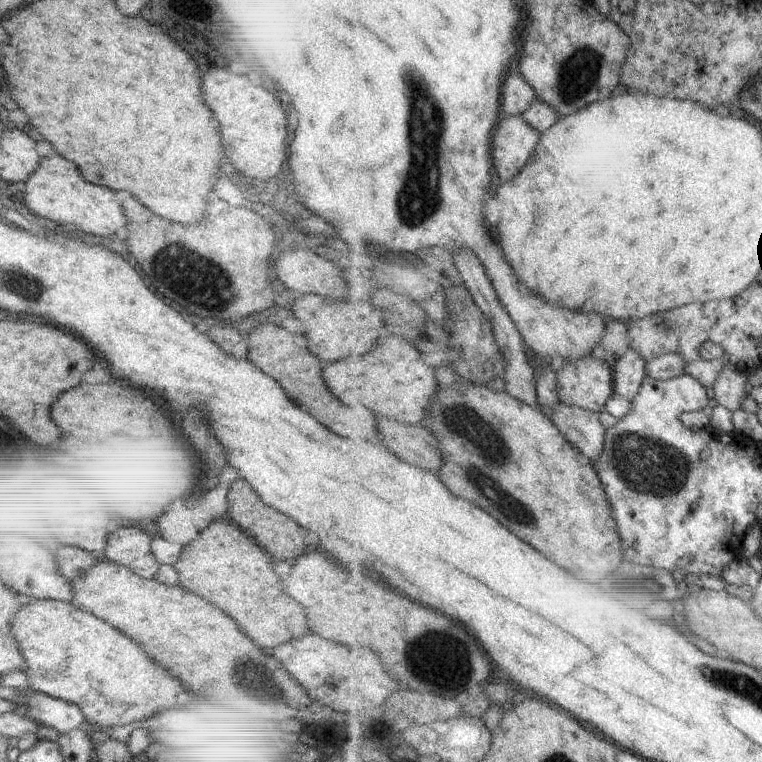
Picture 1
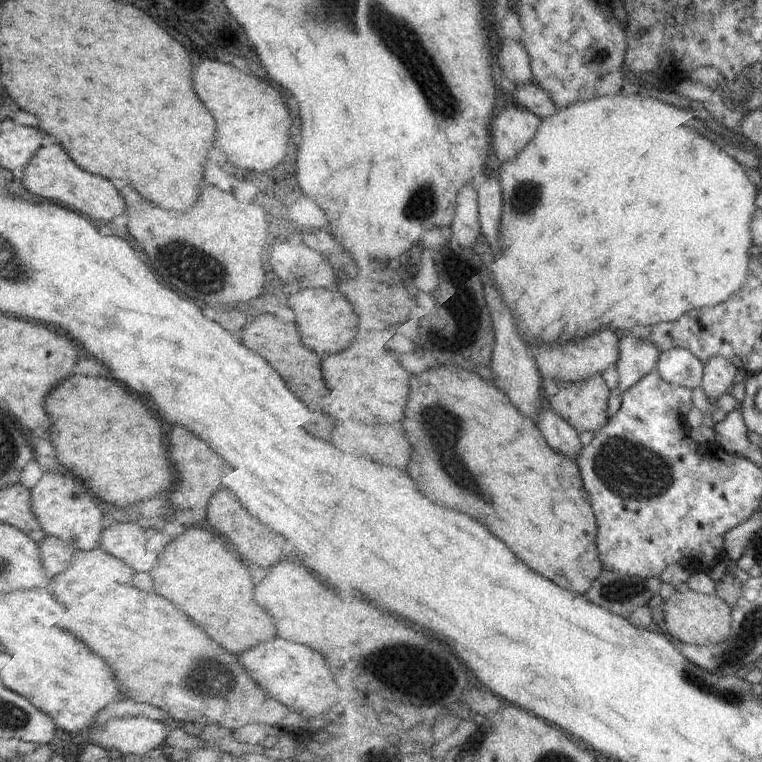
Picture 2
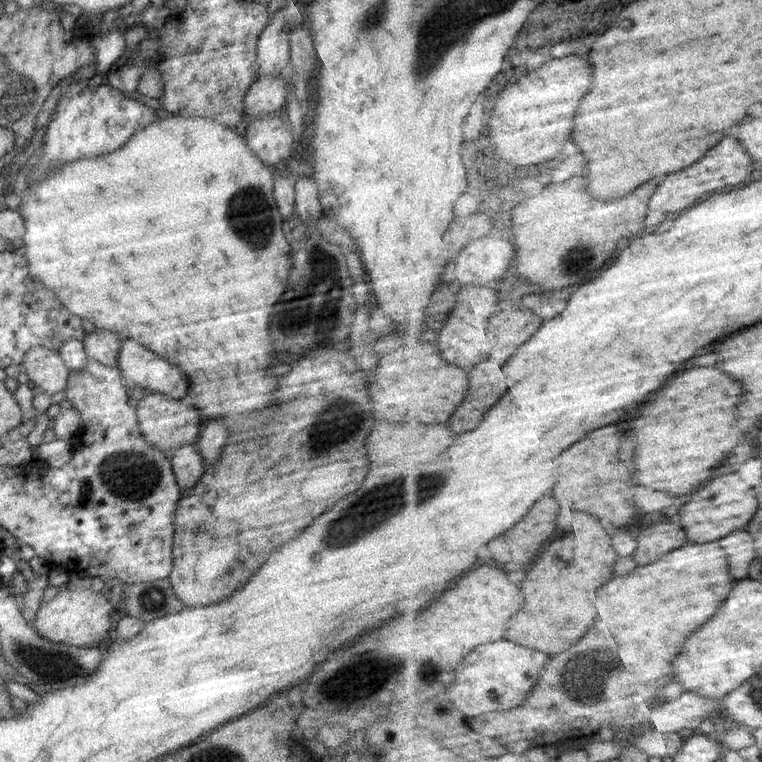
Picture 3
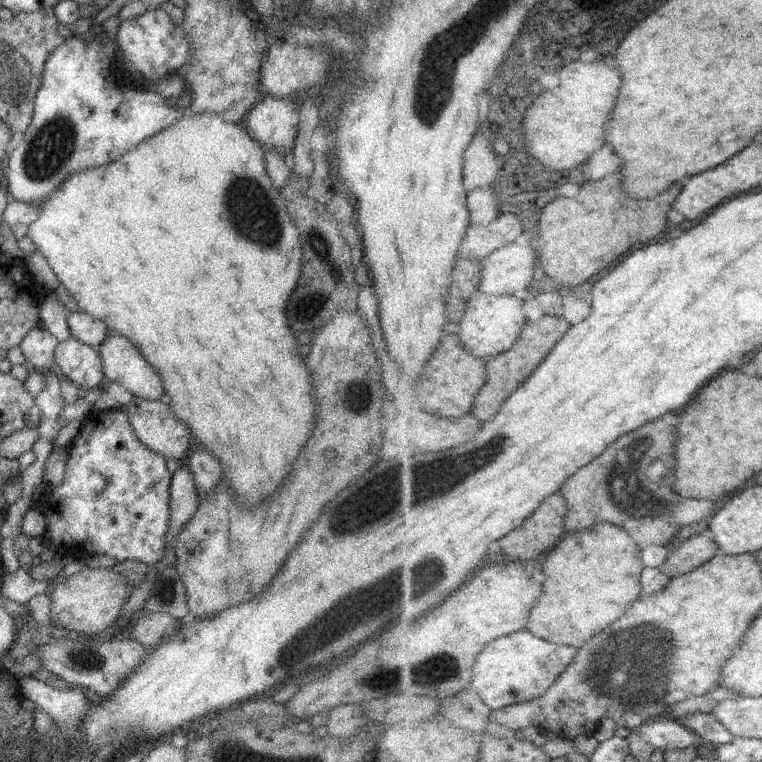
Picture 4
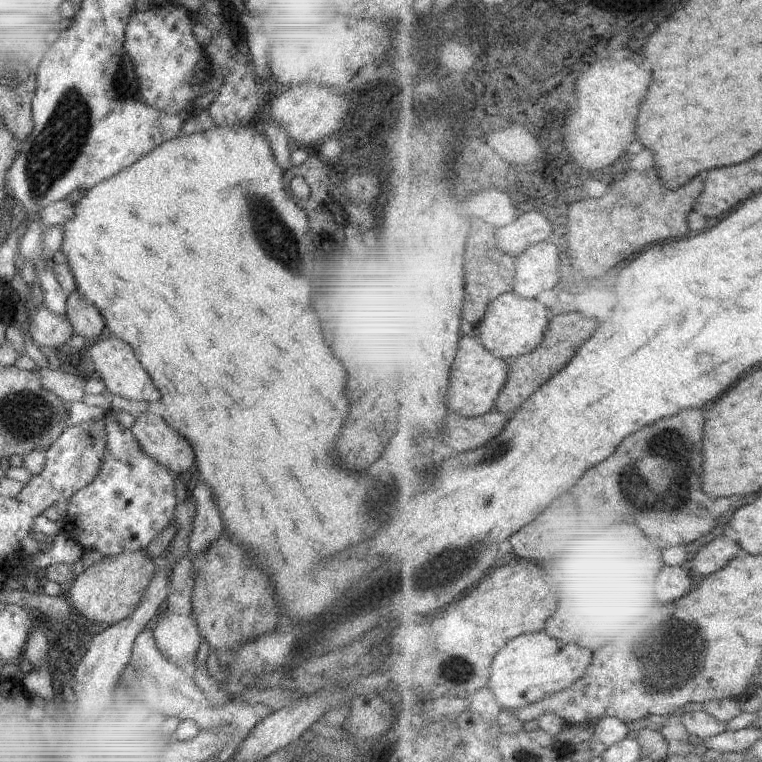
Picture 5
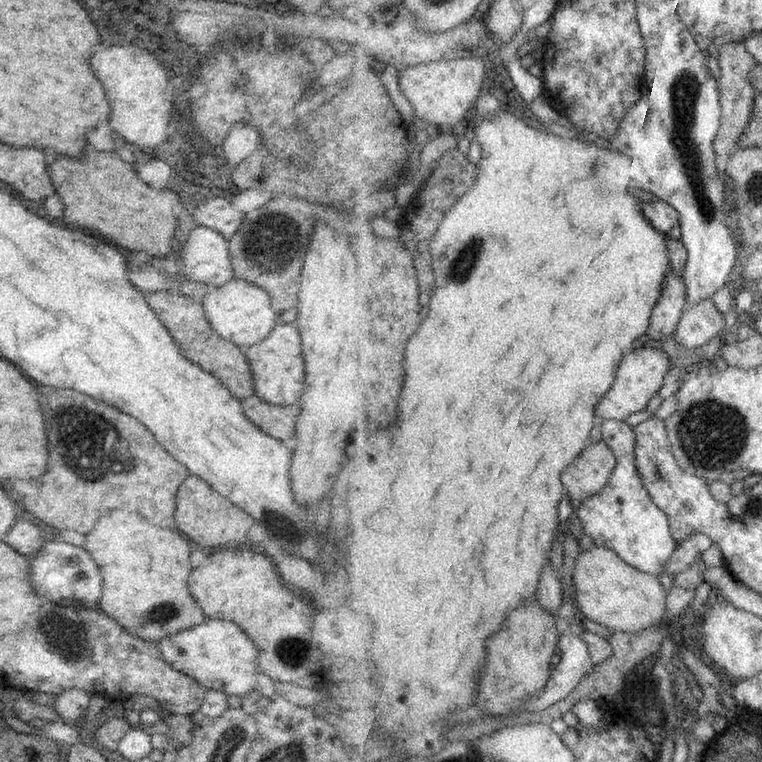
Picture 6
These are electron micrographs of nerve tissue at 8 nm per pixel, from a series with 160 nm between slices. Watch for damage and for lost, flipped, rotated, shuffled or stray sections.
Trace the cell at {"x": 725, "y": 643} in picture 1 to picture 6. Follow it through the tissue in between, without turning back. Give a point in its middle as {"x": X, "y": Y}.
{"x": 606, "y": 591}

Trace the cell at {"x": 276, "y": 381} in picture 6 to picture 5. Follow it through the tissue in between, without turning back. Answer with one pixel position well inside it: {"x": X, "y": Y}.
{"x": 478, "y": 379}

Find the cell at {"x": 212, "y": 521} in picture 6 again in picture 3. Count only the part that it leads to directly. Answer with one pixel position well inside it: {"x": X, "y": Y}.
{"x": 522, "y": 545}

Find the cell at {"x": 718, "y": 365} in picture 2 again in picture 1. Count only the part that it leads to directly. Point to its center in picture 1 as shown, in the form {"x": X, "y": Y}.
{"x": 731, "y": 387}

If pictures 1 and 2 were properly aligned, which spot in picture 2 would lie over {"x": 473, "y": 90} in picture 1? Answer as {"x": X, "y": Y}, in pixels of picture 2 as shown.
{"x": 481, "y": 84}

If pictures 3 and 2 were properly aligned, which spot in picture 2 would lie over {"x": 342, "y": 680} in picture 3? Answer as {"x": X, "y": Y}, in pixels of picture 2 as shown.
{"x": 416, "y": 677}

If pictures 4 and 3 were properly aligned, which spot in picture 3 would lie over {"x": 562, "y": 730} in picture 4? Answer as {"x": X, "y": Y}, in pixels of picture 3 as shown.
{"x": 567, "y": 739}

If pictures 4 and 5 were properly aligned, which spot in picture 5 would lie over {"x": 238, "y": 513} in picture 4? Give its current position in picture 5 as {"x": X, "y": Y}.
{"x": 238, "y": 513}

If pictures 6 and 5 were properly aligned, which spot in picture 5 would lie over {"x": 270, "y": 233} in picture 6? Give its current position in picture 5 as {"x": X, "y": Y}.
{"x": 497, "y": 246}

